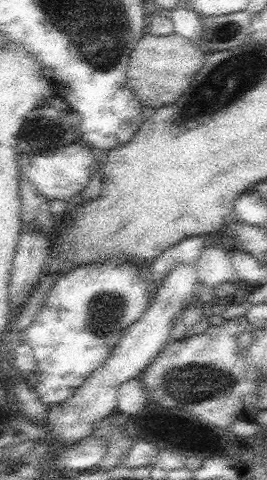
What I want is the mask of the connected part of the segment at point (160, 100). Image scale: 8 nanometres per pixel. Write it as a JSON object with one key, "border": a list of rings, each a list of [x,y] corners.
{"border":[[[145,31],[130,54],[127,82],[143,106],[157,110],[173,104],[189,88],[204,62],[203,46],[192,40],[175,32],[168,36],[157,36]]]}

